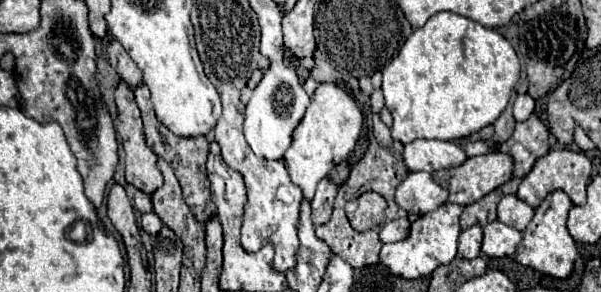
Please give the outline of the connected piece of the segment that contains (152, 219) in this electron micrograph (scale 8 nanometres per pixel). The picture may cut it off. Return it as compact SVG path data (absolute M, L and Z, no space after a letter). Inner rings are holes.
M146 213L146 215L142 215L140 225L142 225L142 229L144 229L150 237L158 235L158 231L162 229L162 221L160 221L160 217L158 217L156 213Z

